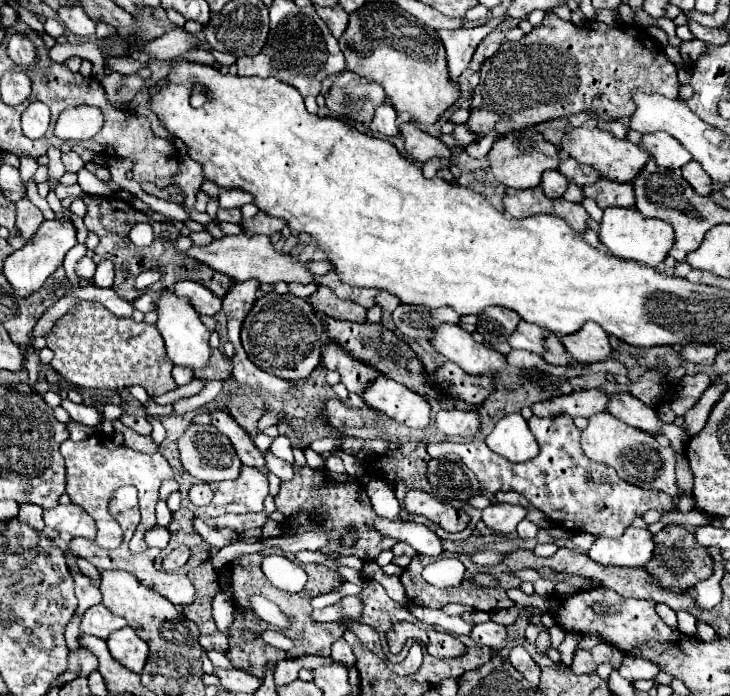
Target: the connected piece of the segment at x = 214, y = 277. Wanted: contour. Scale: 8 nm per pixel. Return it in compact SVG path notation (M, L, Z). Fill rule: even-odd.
M84 194L82 198L84 198L86 206L88 206L88 212L84 216L84 226L90 232L98 234L98 238L100 238L100 244L94 248L94 254L98 254L100 258L110 260L114 264L116 276L114 276L114 286L112 288L118 292L120 298L132 302L132 300L136 300L138 296L142 296L146 292L146 290L136 290L134 288L134 282L136 282L138 274L144 272L144 270L158 270L162 274L162 280L152 284L148 290L162 290L162 288L170 290L180 280L194 280L194 282L206 286L218 298L224 298L228 294L228 290L232 288L232 284L234 284L232 278L228 278L224 274L218 274L218 272L212 272L212 268L208 268L206 264L198 264L198 260L192 260L184 252L178 252L174 248L174 240L180 236L180 232L174 226L150 222L150 218L146 214L142 214L142 212L138 212L134 208L118 210L118 206L122 206L122 204L126 206L126 202L118 200L118 198L100 198L100 196L88 196L88 194ZM136 222L150 222L150 226L154 228L154 244L150 244L146 248L138 248L128 240L128 232ZM164 232L170 234L170 240L166 240L166 244L162 240Z

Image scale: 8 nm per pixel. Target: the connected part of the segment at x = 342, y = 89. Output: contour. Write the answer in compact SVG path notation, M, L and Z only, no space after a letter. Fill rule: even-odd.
M350 70L328 76L322 82L322 96L332 116L360 124L370 122L374 110L386 98L380 84L360 78Z

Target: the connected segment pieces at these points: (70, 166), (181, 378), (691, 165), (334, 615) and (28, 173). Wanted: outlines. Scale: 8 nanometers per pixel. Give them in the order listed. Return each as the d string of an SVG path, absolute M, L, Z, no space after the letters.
M72 150L68 154L62 154L62 162L64 162L68 172L78 172L78 170L84 168L84 160L76 152L72 152Z
M174 366L172 376L174 376L178 386L184 386L184 384L188 384L192 380L192 368L188 368L188 366Z
M688 162L682 166L682 176L684 180L688 180L688 184L696 190L696 194L700 196L708 196L712 192L712 180L710 176L702 170L702 166L698 162Z
M358 595L344 596L340 602L326 606L322 610L314 610L316 622L340 622L343 618L358 620L362 614L362 600Z
M22 154L22 156L20 156L20 172L22 172L22 180L24 180L24 182L26 182L28 178L32 178L32 174L34 174L36 168L38 168L38 162L32 160L32 156L28 156L28 154Z

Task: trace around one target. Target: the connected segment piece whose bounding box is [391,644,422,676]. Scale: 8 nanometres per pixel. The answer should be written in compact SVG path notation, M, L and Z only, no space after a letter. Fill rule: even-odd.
M414 644L410 648L406 660L402 663L391 664L391 669L395 673L400 674L400 676L410 676L410 674L418 672L420 664L422 664L422 648L420 648L420 644Z

